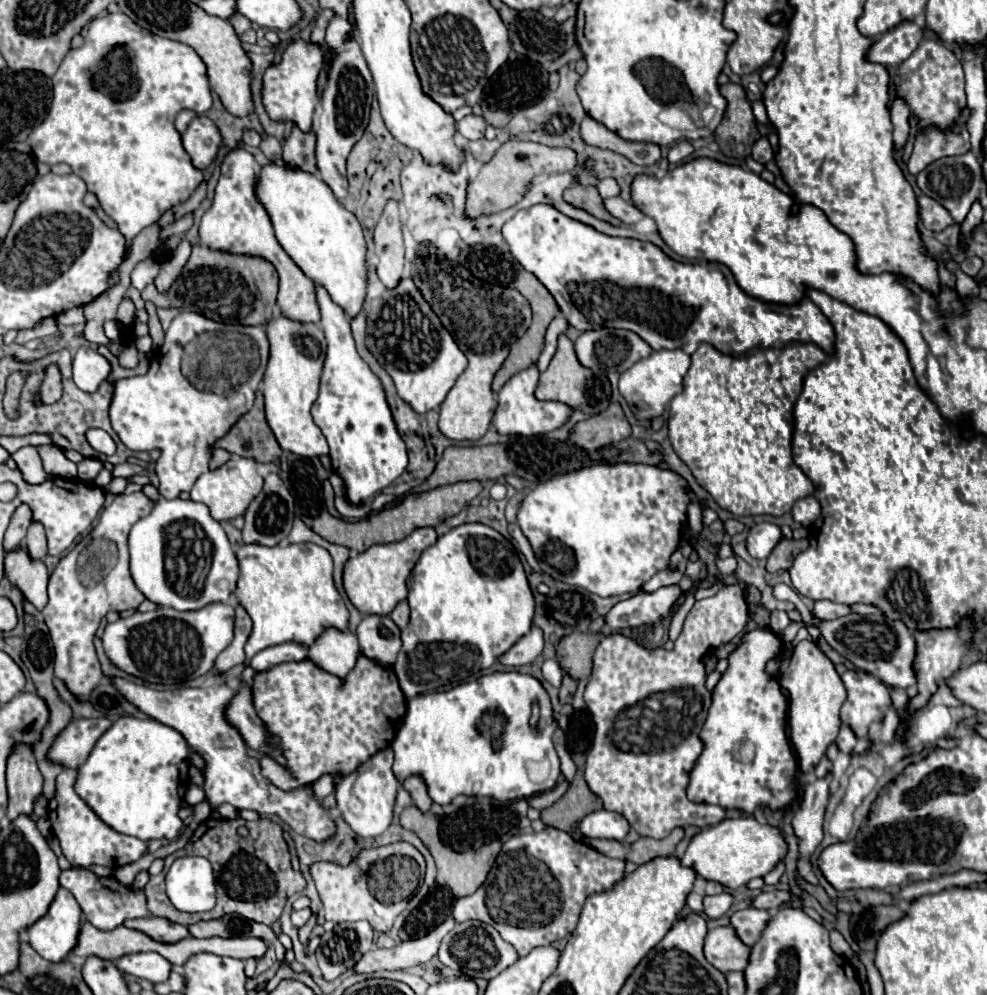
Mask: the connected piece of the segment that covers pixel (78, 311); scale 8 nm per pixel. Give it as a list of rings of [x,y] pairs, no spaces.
[[[70,308],[68,312],[62,312],[58,316],[60,324],[82,324],[86,320],[84,316],[84,308]]]

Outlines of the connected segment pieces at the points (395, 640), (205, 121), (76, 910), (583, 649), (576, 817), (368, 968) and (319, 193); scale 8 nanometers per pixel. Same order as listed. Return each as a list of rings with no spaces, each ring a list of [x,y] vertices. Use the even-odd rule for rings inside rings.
[[[364,616],[358,626],[360,652],[370,660],[376,660],[382,668],[390,668],[400,652],[400,628],[390,616]]]
[[[196,116],[190,122],[188,130],[182,134],[182,144],[192,158],[192,164],[198,170],[204,170],[210,166],[210,162],[218,154],[222,136],[216,124],[208,116]]]
[[[60,888],[48,914],[28,928],[30,946],[46,960],[64,962],[76,946],[80,926],[82,908],[66,888]]]
[[[574,632],[572,636],[564,636],[558,644],[558,664],[574,678],[590,678],[592,672],[592,654],[598,646],[598,634],[582,634]]]
[[[574,756],[574,760],[578,770],[570,788],[556,804],[542,810],[542,822],[546,826],[564,830],[568,834],[576,830],[574,824],[578,824],[586,814],[602,808],[602,800],[588,788],[584,780],[584,756]]]
[[[448,918],[422,938],[400,942],[390,950],[372,948],[362,956],[362,960],[356,964],[354,970],[358,974],[364,974],[364,972],[378,972],[378,970],[402,970],[408,966],[430,962],[436,956],[442,938],[452,930],[454,924],[456,922]]]
[[[268,164],[260,170],[256,194],[268,210],[276,238],[296,266],[314,282],[326,288],[330,298],[354,318],[366,302],[366,242],[362,228],[352,212],[348,212],[332,194],[332,190],[314,174]]]

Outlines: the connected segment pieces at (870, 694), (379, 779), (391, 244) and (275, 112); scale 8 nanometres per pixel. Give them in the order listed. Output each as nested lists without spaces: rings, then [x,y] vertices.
[[[862,670],[844,672],[842,674],[842,682],[846,686],[846,702],[844,702],[842,710],[840,710],[840,720],[842,720],[842,724],[848,724],[852,728],[856,738],[868,738],[870,724],[880,720],[880,718],[884,718],[886,712],[892,706],[890,692],[880,680],[876,680],[872,674],[866,674]]]
[[[390,746],[382,748],[380,752],[376,752],[376,756],[372,756],[368,762],[356,768],[356,772],[344,776],[336,786],[338,808],[342,810],[342,816],[350,824],[350,828],[362,838],[380,836],[392,822],[396,790],[400,786],[396,776],[392,774],[392,760],[394,760],[392,748]]]
[[[390,200],[384,208],[384,214],[382,218],[378,220],[376,224],[376,230],[374,230],[374,244],[376,244],[376,256],[380,258],[378,262],[378,276],[382,280],[382,284],[386,288],[396,288],[396,284],[400,284],[400,280],[404,278],[404,240],[402,240],[402,228],[400,228],[400,214],[398,214],[398,202]]]
[[[296,40],[290,42],[282,54],[282,62],[274,64],[264,74],[264,106],[272,120],[292,120],[302,130],[312,128],[312,116],[320,104],[316,94],[316,78],[322,68],[322,50],[314,44]]]

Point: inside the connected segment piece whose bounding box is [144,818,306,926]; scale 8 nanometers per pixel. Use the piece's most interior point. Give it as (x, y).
(254, 877)

